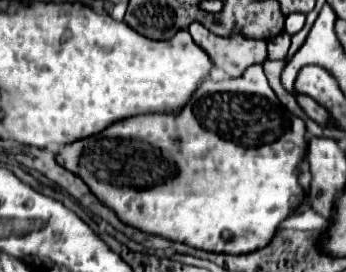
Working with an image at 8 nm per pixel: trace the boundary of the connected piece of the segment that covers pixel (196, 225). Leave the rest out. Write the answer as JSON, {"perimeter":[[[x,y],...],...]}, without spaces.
{"perimeter":[[[261,64],[249,66],[245,70],[243,76],[233,78],[233,80],[223,80],[223,82],[213,82],[207,80],[199,86],[199,90],[193,94],[193,98],[189,100],[189,104],[177,114],[143,114],[143,116],[133,116],[127,118],[123,122],[115,122],[113,126],[105,128],[103,132],[67,144],[59,150],[57,160],[71,170],[73,174],[81,176],[87,186],[91,188],[91,192],[95,196],[99,196],[99,200],[103,200],[125,224],[131,224],[143,232],[151,232],[151,234],[159,234],[163,238],[175,240],[175,242],[183,242],[187,246],[193,248],[203,248],[207,252],[225,252],[225,254],[247,254],[249,250],[261,250],[263,246],[267,246],[267,242],[271,242],[271,238],[275,238],[275,232],[281,228],[283,220],[287,220],[291,216],[291,210],[297,210],[305,198],[305,190],[299,184],[299,164],[305,160],[307,154],[307,128],[305,122],[297,116],[293,116],[275,96],[275,92],[271,90],[269,82],[265,82],[265,74]]]}

